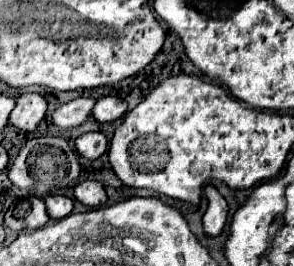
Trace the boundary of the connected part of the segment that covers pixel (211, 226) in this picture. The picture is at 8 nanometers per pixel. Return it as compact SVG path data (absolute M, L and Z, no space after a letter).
M208 183L204 187L204 193L206 193L206 199L208 199L208 209L204 213L204 231L212 237L220 235L224 223L226 223L226 217L228 217L228 205L226 205L226 199L216 191L216 187L212 183Z

